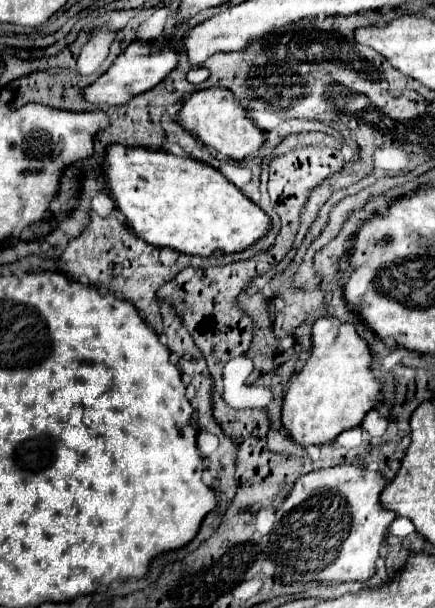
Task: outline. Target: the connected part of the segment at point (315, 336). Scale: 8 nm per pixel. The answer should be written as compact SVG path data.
M324 317L318 319L312 327L312 353L306 359L304 367L296 371L296 375L290 379L290 387L284 395L284 407L282 407L282 425L290 431L292 441L300 443L304 447L316 445L316 443L328 443L334 437L338 437L342 431L358 427L366 413L380 401L382 381L372 373L372 351L366 339L360 337L354 323L342 323L336 317Z

